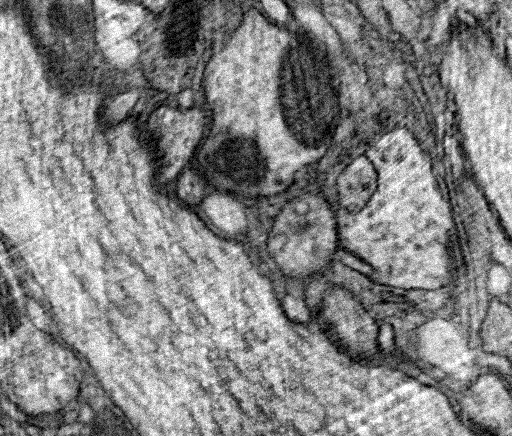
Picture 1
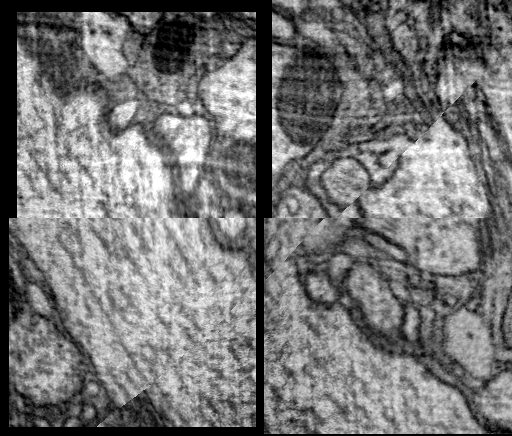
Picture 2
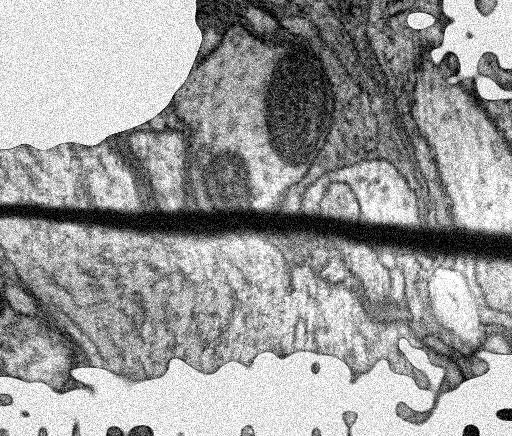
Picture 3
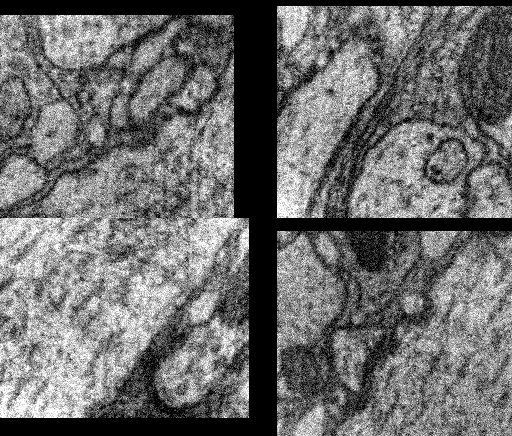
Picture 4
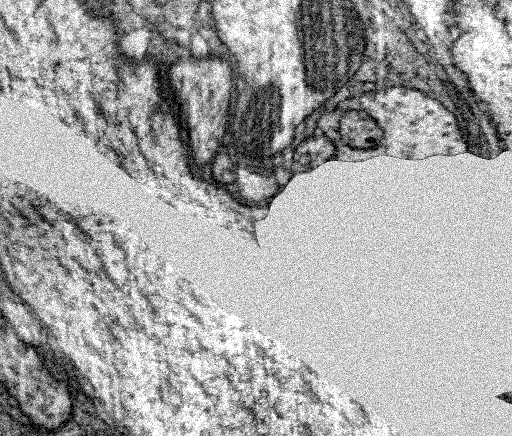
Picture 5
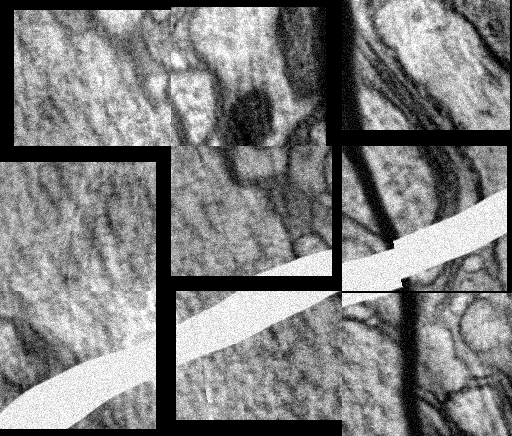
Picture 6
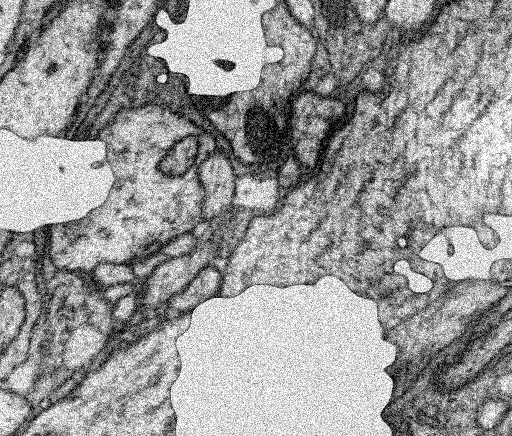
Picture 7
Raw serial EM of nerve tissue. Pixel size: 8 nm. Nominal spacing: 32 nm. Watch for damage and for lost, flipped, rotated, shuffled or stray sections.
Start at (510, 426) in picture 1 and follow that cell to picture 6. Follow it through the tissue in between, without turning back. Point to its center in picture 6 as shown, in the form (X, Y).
(477, 409)

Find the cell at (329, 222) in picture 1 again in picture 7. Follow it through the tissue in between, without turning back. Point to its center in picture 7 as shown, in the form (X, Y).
(216, 175)

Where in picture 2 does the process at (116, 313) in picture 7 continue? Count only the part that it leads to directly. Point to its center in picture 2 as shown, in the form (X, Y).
(411, 318)

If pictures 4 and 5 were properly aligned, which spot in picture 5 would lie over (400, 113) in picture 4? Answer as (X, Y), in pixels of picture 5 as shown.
(423, 85)

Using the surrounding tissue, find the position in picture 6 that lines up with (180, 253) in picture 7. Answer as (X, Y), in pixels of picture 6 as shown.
(348, 234)

